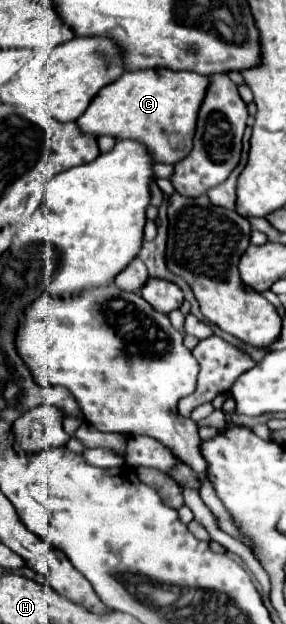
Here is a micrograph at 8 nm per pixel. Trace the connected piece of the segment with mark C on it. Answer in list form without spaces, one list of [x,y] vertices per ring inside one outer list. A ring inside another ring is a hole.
[[[148,68],[148,70],[124,72],[116,82],[104,86],[96,94],[96,98],[90,102],[88,110],[78,118],[78,126],[84,132],[92,132],[96,136],[110,134],[114,138],[138,140],[138,142],[146,144],[146,148],[150,150],[150,154],[156,162],[176,164],[184,156],[188,156],[188,152],[192,150],[192,138],[194,138],[194,132],[196,132],[196,118],[198,118],[198,110],[200,110],[200,104],[206,96],[208,86],[210,86],[208,76],[188,72],[188,70],[174,72],[174,70],[168,70],[168,68]]]

